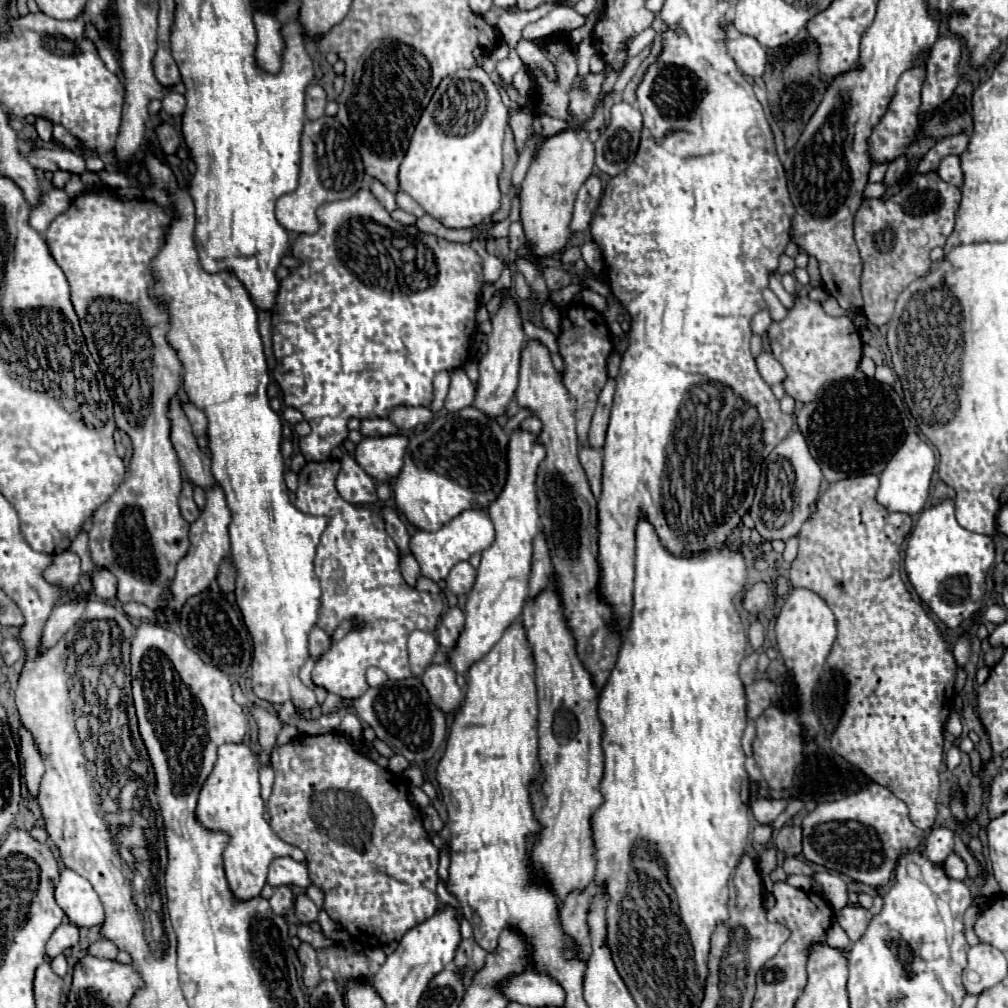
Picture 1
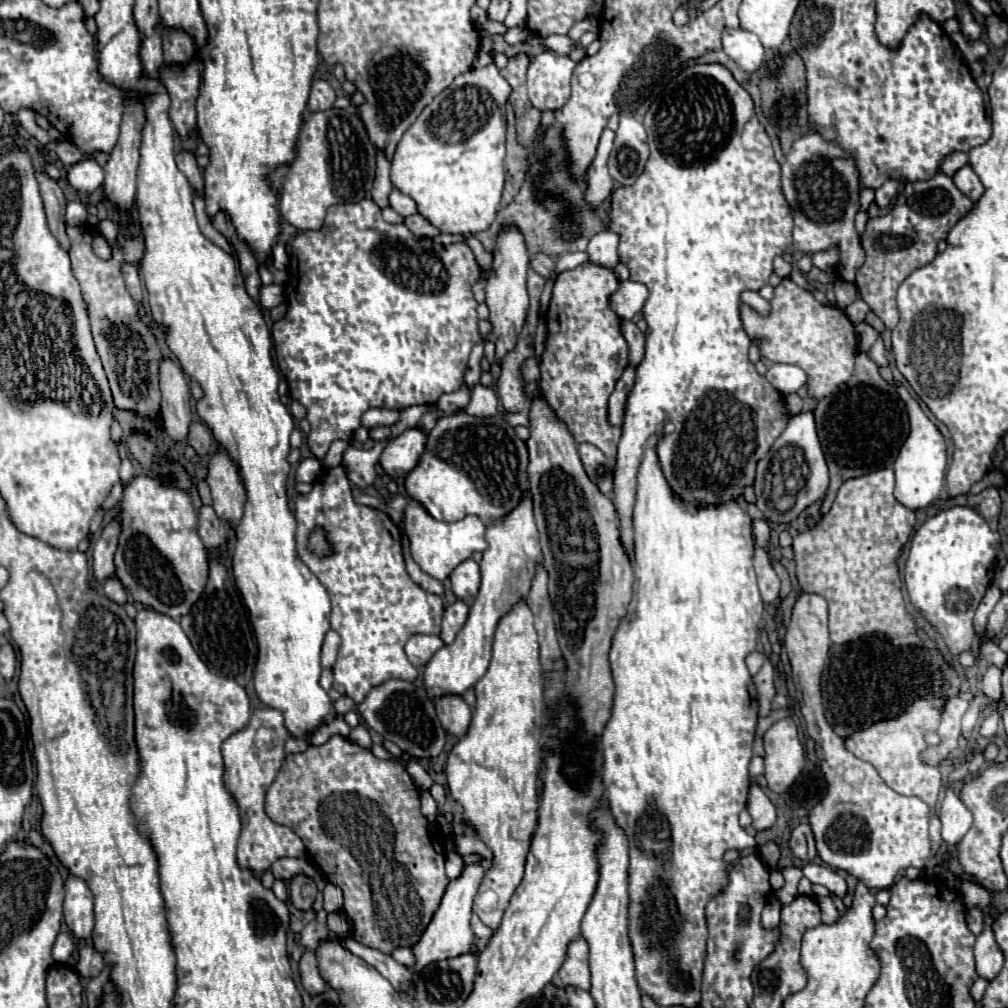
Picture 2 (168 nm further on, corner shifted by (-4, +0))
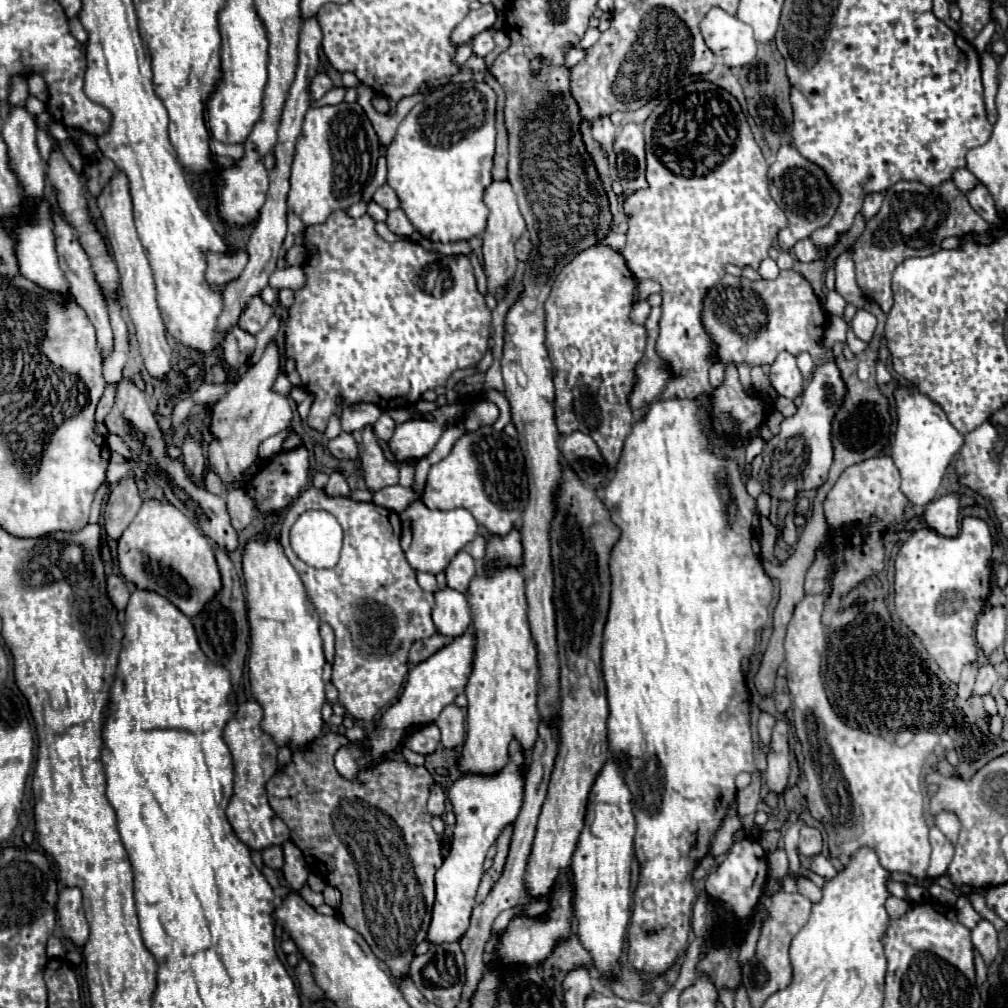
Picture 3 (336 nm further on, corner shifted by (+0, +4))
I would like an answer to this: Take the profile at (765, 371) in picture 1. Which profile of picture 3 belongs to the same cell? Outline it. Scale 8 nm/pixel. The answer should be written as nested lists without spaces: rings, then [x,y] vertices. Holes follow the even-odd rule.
[[[782,351],[776,357],[776,361],[770,365],[770,383],[778,395],[788,399],[794,399],[802,393],[804,381],[796,367],[794,355],[788,355],[786,351]]]

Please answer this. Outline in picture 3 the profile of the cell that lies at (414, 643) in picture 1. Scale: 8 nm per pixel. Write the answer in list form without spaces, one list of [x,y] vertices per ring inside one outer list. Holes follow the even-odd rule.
[[[434,633],[432,637],[428,639],[420,639],[420,641],[414,641],[412,647],[410,647],[410,653],[408,653],[408,663],[410,665],[416,665],[424,659],[428,659],[432,653],[436,653],[440,647],[444,647],[446,643],[450,643],[452,639],[440,635],[440,633]]]

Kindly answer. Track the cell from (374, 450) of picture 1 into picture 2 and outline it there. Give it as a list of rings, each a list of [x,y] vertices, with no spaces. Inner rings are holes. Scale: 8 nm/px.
[[[416,427],[406,429],[402,435],[392,439],[388,443],[388,447],[382,451],[380,465],[384,467],[386,473],[406,477],[420,461],[420,455],[424,451],[424,443],[426,443],[426,433],[422,433]]]

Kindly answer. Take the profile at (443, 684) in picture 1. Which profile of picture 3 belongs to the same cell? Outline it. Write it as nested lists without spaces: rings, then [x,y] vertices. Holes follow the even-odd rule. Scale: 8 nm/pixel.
[[[454,703],[444,707],[442,713],[436,719],[436,725],[442,733],[442,745],[444,747],[456,747],[464,741],[464,733],[466,733],[466,717],[462,713],[460,707],[456,707]]]

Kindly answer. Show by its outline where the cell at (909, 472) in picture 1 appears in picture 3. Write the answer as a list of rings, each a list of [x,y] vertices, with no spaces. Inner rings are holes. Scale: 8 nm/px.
[[[900,385],[896,391],[896,413],[898,413],[898,427],[892,445],[892,459],[900,471],[900,491],[906,499],[914,505],[928,505],[946,473],[950,459],[960,451],[964,437],[952,427],[946,419],[944,411],[932,403],[926,395],[916,391],[914,387]]]

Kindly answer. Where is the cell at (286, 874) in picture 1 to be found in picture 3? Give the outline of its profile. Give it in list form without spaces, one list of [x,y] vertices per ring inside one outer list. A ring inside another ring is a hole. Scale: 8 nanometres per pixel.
[[[268,847],[262,851],[262,857],[270,869],[282,869],[282,847]]]

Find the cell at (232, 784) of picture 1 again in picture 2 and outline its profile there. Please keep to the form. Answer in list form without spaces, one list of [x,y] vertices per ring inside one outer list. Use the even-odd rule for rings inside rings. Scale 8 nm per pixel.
[[[256,709],[250,717],[250,723],[230,735],[222,743],[222,755],[226,763],[226,785],[236,797],[242,815],[242,829],[237,845],[237,859],[240,867],[252,869],[256,875],[262,875],[274,863],[274,857],[306,857],[306,847],[302,839],[284,825],[268,819],[264,811],[264,797],[272,779],[278,775],[278,769],[284,763],[284,743],[288,739],[288,731],[284,727],[284,717],[274,709]]]

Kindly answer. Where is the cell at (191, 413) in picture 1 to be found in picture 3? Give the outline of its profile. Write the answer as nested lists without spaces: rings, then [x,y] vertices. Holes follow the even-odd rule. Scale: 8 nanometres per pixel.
[[[186,437],[184,439],[182,457],[184,457],[184,465],[190,469],[190,473],[202,477],[202,471],[204,471],[204,449],[202,449],[202,443],[196,437]]]

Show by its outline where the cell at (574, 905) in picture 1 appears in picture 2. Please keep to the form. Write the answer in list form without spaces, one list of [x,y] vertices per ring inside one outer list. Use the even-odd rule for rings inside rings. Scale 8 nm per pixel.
[[[580,937],[570,943],[568,957],[554,977],[558,987],[580,987],[590,989],[590,969],[588,969],[588,945]]]

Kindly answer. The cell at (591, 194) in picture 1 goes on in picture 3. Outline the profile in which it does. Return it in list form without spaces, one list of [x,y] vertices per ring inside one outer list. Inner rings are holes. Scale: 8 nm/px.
[[[608,117],[598,119],[592,125],[592,135],[594,135],[596,143],[600,145],[600,149],[610,149],[612,147],[612,141],[616,137],[616,127],[612,125],[612,121]]]

